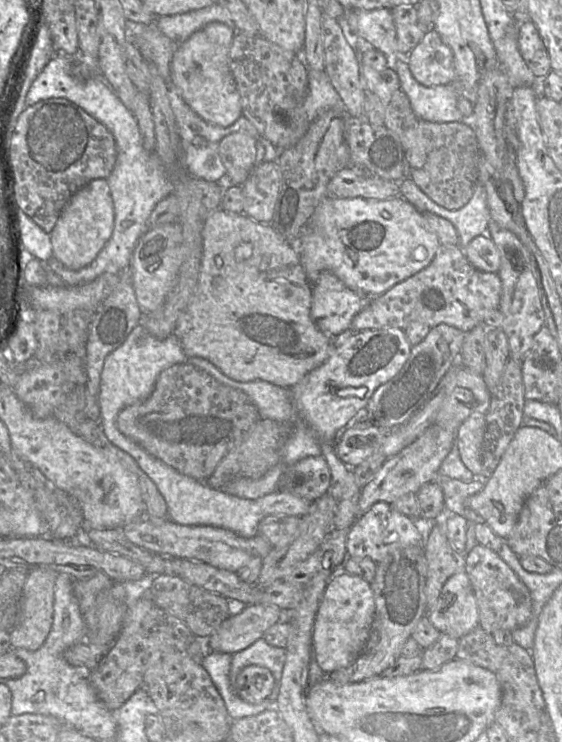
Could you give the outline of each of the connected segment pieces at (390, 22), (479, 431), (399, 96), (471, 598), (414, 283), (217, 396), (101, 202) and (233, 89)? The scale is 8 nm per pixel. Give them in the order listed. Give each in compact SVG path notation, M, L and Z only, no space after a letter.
M345 9L343 17L354 35L365 39L387 57L405 56L398 55L396 27L391 10Z
M474 413L459 427L455 443L461 460L475 475L479 475L483 465L483 443L486 431L486 415Z
M398 89L387 106L384 125L399 137L410 178L421 191L447 210L458 210L467 204L479 182L480 172L480 151L475 133L467 122L421 120L413 112L406 94Z
M466 572L456 573L445 582L426 616L440 633L457 639L479 626L479 609Z
M440 245L433 261L410 278L397 283L370 303L352 320L351 331L405 328L412 322L422 322L433 328L439 324L470 332L491 312L499 309L501 280L497 273L475 269L458 245Z
M176 364L159 374L147 399L119 412L117 427L166 465L204 481L259 420L257 407L244 392L218 382L191 364Z
M95 179L80 188L64 206L50 234L53 257L65 267L78 270L88 266L110 239L114 227L114 206L107 179Z
M211 22L180 42L170 63L171 82L188 106L205 121L227 127L241 115L240 96L229 67L229 48L234 31L220 22Z

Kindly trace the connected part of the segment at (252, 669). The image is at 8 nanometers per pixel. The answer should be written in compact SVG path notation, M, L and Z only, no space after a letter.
M250 665L238 674L234 692L240 699L257 704L267 699L274 688L275 679L269 669Z

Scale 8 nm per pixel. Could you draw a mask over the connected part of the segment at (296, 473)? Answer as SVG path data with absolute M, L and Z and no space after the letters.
M310 456L303 458L291 466L288 466L281 475L277 491L289 492L310 502L329 492L331 485L331 473L325 458L321 456Z

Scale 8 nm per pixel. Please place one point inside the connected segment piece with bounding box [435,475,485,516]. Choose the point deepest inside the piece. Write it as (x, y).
(456, 492)

